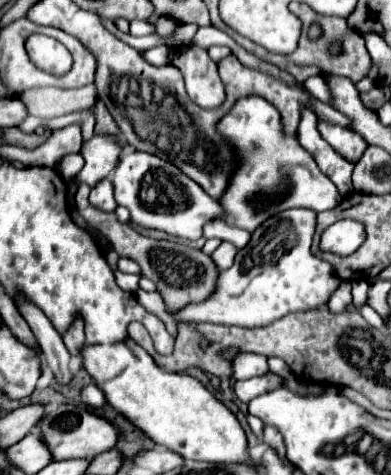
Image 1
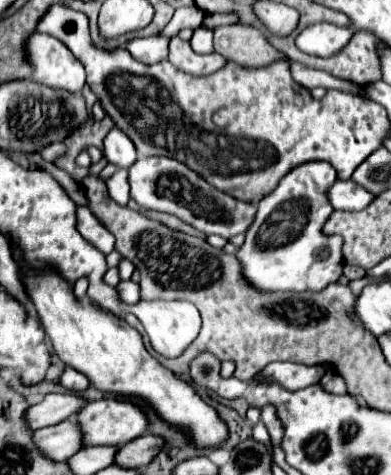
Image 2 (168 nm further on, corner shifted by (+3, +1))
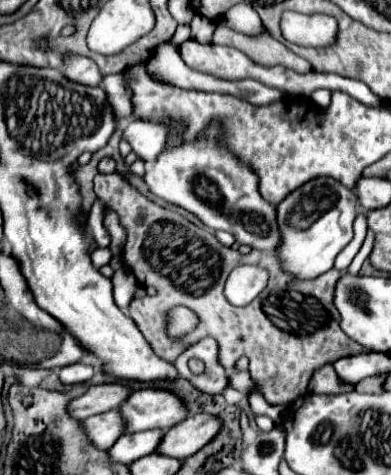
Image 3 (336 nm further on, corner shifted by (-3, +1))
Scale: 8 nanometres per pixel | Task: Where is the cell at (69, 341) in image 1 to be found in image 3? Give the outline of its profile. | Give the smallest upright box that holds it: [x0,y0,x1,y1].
[91,247,113,269]

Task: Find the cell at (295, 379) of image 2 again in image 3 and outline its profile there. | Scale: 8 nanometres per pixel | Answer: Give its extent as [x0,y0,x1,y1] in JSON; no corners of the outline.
[229,369,255,393]

